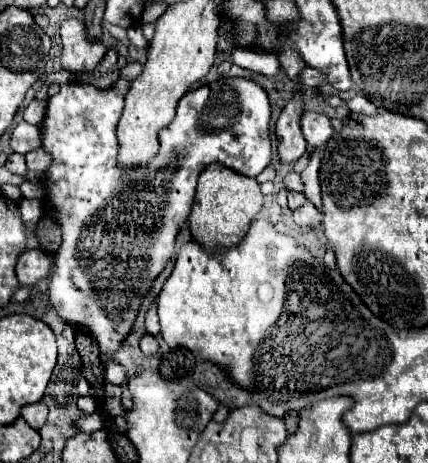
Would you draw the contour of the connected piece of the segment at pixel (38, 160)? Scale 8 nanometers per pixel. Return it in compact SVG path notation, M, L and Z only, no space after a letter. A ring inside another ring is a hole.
M41 148L29 152L25 158L27 158L27 168L35 170L35 172L45 172L49 168L49 164L51 164L51 158Z

